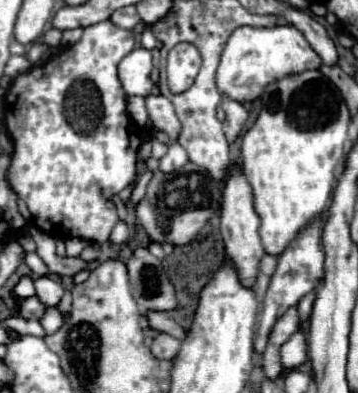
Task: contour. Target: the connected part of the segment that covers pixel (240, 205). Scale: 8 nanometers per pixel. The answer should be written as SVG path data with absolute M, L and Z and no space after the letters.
M233 168L229 178L225 180L225 190L223 190L223 204L221 204L221 236L225 240L225 250L229 260L233 262L239 282L247 288L251 288L257 280L257 270L259 270L259 260L263 258L263 246L259 238L259 216L253 210L253 194L251 186L245 178L245 174L239 168Z

